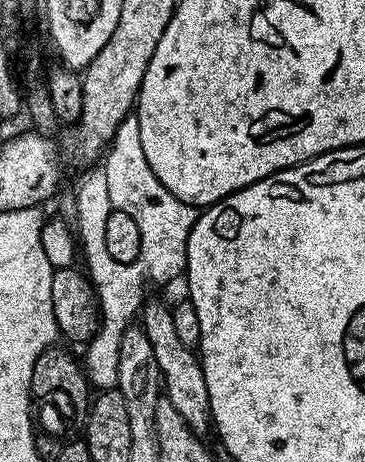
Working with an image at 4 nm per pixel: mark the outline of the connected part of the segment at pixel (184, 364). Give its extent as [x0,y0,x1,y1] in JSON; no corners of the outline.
[141,299,213,438]

